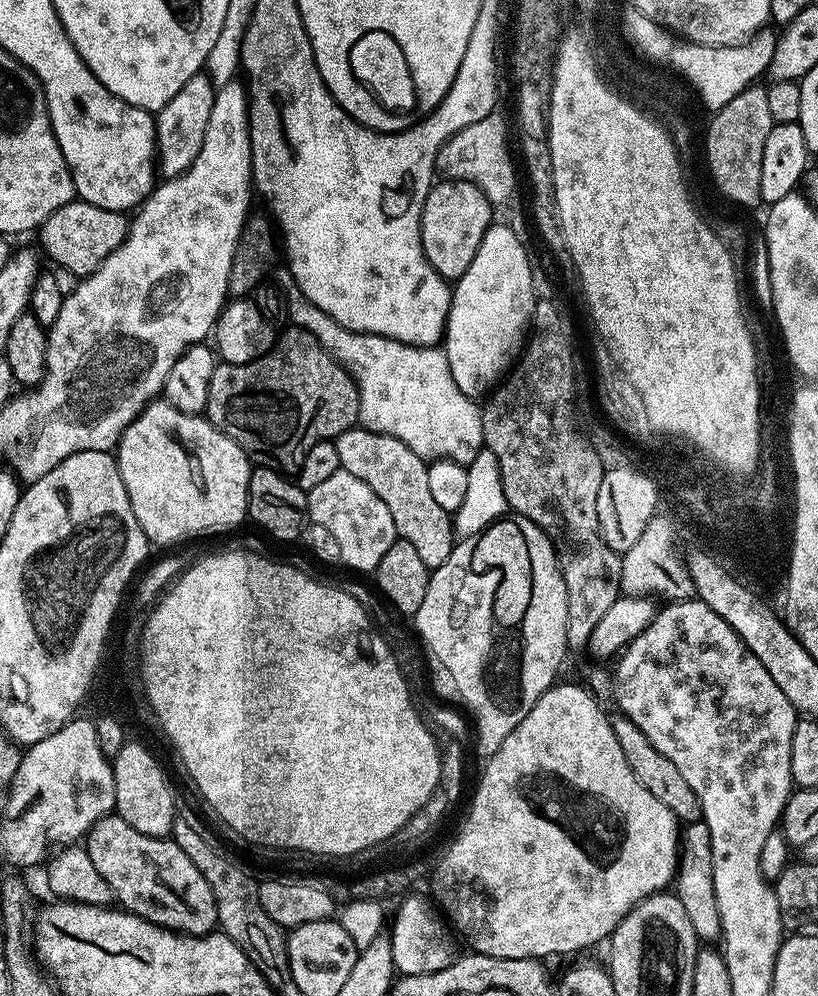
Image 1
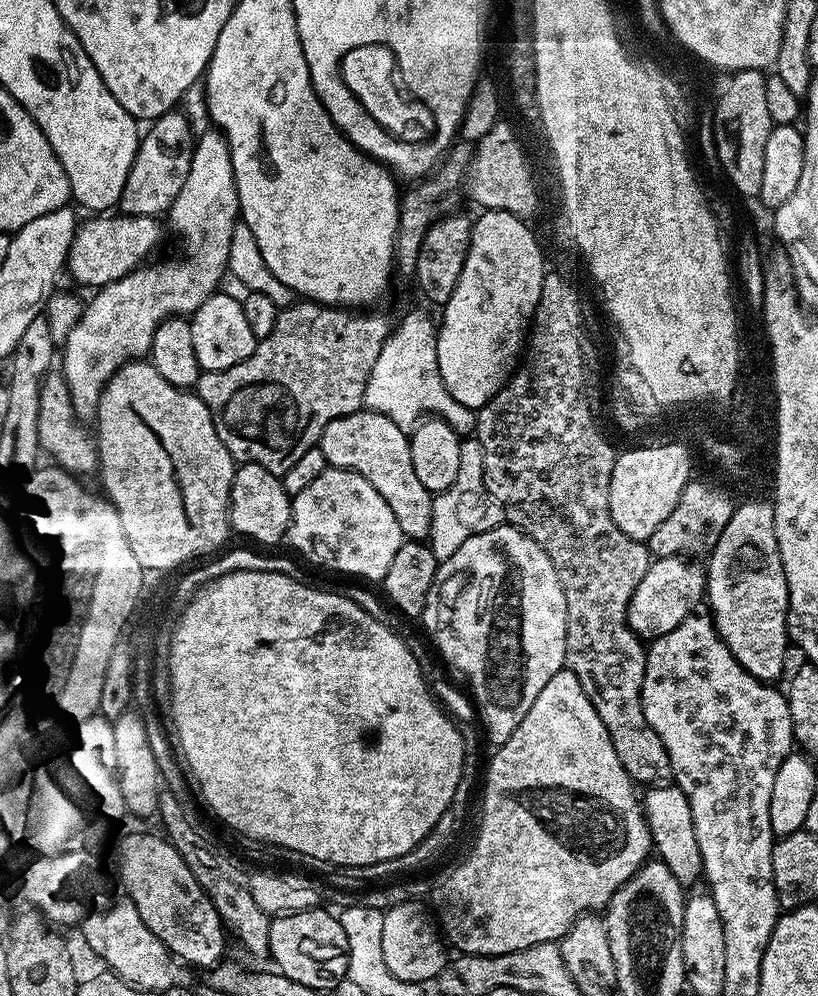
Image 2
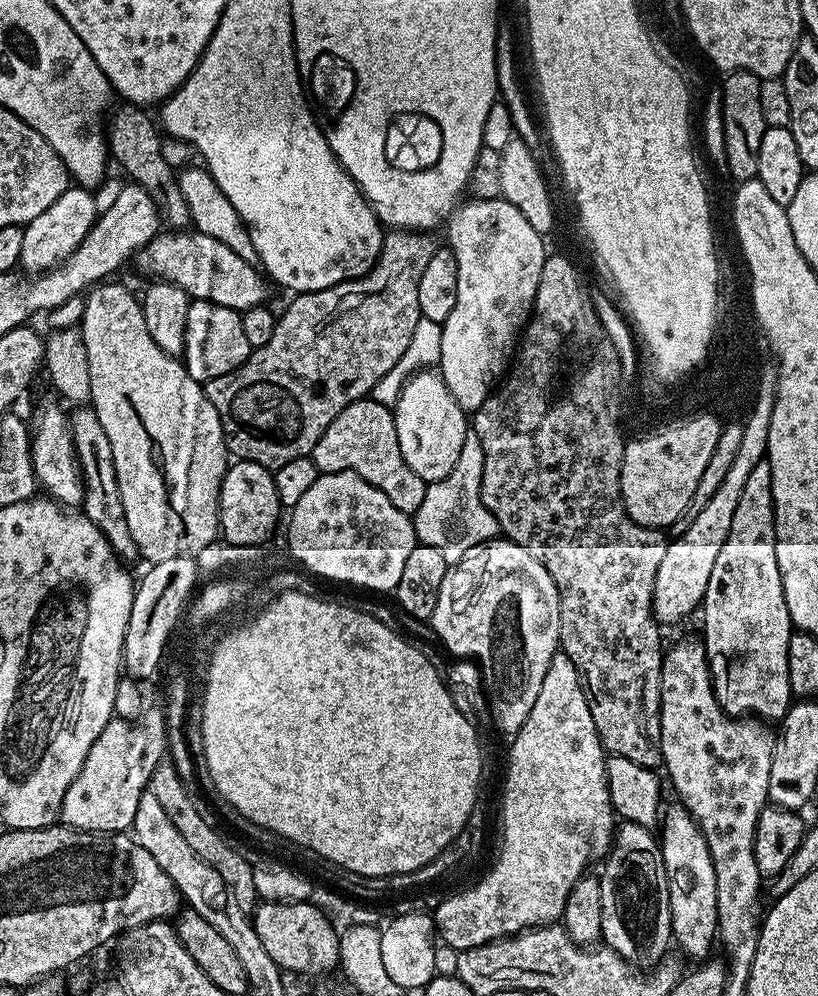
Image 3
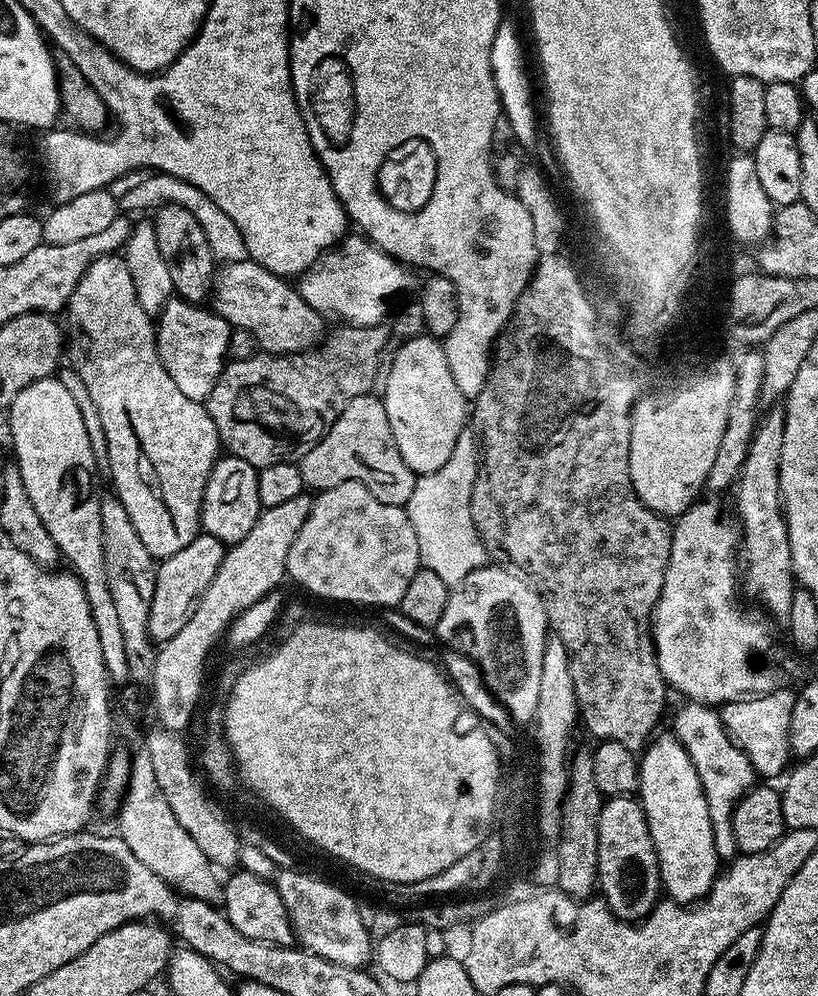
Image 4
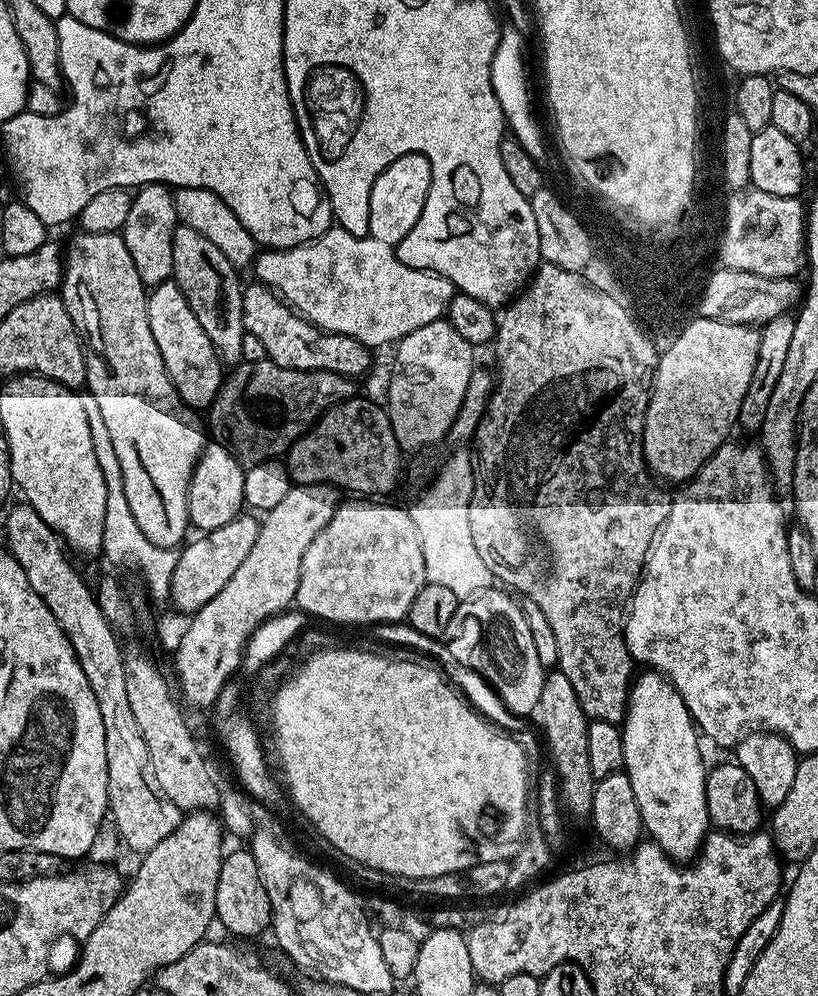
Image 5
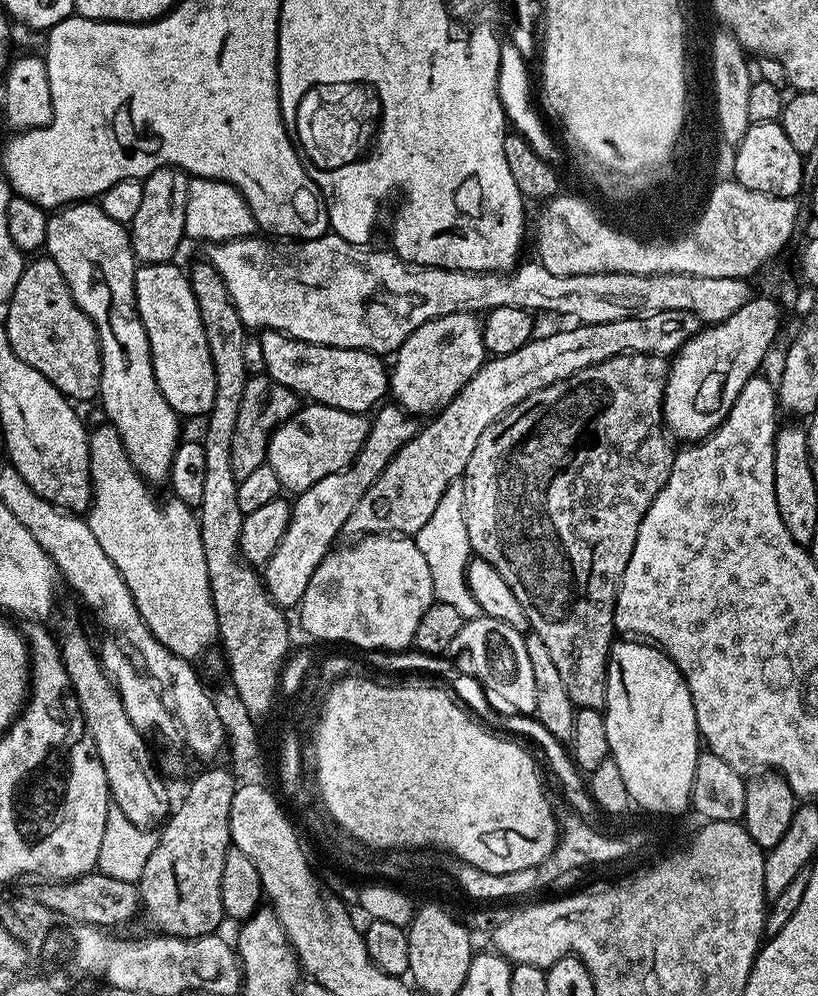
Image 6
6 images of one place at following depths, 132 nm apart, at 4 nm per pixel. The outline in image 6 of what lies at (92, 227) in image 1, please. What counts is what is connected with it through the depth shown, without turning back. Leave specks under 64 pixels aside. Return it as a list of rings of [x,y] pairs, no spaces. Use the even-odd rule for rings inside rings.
[[[271,330],[261,331],[259,337],[262,355],[266,358],[264,372],[274,382],[294,390],[301,398],[334,406],[338,410],[368,414],[389,395],[390,372],[386,364],[380,361],[383,359],[375,352],[302,342],[285,332]]]

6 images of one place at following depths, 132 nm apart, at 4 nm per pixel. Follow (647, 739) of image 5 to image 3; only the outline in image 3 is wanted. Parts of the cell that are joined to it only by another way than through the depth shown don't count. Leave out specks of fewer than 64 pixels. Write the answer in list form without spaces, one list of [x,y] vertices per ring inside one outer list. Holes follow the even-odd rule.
[[[674,802],[669,808],[667,805],[658,828],[658,839],[670,890],[670,918],[675,947],[680,947],[695,962],[707,961],[713,955],[712,943],[717,943],[720,931],[718,878],[714,878],[714,858],[710,858],[710,846],[706,846],[706,838],[696,819],[680,802]]]

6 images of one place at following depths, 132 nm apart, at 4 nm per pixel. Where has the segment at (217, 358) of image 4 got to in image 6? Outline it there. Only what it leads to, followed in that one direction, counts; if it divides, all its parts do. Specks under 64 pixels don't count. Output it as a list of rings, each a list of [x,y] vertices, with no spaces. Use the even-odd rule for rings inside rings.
[[[176,262],[167,264],[140,264],[136,269],[136,309],[140,315],[142,326],[150,342],[152,369],[158,382],[158,390],[162,390],[162,398],[170,402],[177,416],[207,417],[214,406],[214,362],[210,358],[210,346],[206,346],[206,330],[202,330],[202,314],[198,314],[198,302],[194,298],[194,290],[188,281],[188,272],[180,269]]]

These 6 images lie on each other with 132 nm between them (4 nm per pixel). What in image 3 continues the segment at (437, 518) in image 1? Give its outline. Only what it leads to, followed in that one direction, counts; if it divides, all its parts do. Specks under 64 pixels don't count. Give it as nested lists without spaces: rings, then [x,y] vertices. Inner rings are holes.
[[[365,398],[346,406],[330,426],[318,438],[312,451],[312,460],[317,470],[325,472],[356,472],[370,486],[382,490],[398,510],[415,514],[418,506],[422,506],[422,498],[426,498],[428,485],[410,466],[406,466],[406,458],[402,458],[402,446],[398,446],[398,430],[393,409],[376,400]]]

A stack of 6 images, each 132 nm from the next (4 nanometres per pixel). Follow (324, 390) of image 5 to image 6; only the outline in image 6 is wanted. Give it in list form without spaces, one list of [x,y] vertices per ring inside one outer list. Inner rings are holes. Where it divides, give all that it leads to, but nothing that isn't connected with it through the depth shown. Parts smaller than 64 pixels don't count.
[[[256,374],[249,379],[246,394],[242,394],[242,406],[238,409],[234,442],[230,442],[230,458],[237,481],[248,477],[253,470],[258,470],[258,466],[267,461],[268,439],[272,437],[272,431],[282,422],[289,420],[301,407],[301,397],[297,396],[294,390],[274,382],[267,374]]]

